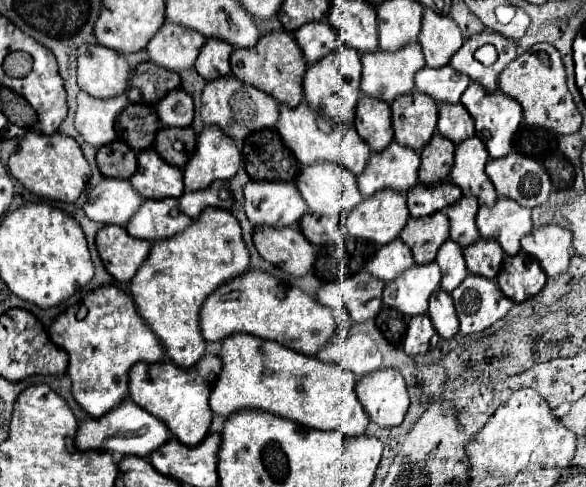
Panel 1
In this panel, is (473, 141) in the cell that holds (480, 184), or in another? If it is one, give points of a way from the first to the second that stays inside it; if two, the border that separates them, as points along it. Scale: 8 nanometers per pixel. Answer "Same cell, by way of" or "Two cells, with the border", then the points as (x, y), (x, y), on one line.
Same cell, by way of (470, 155)

